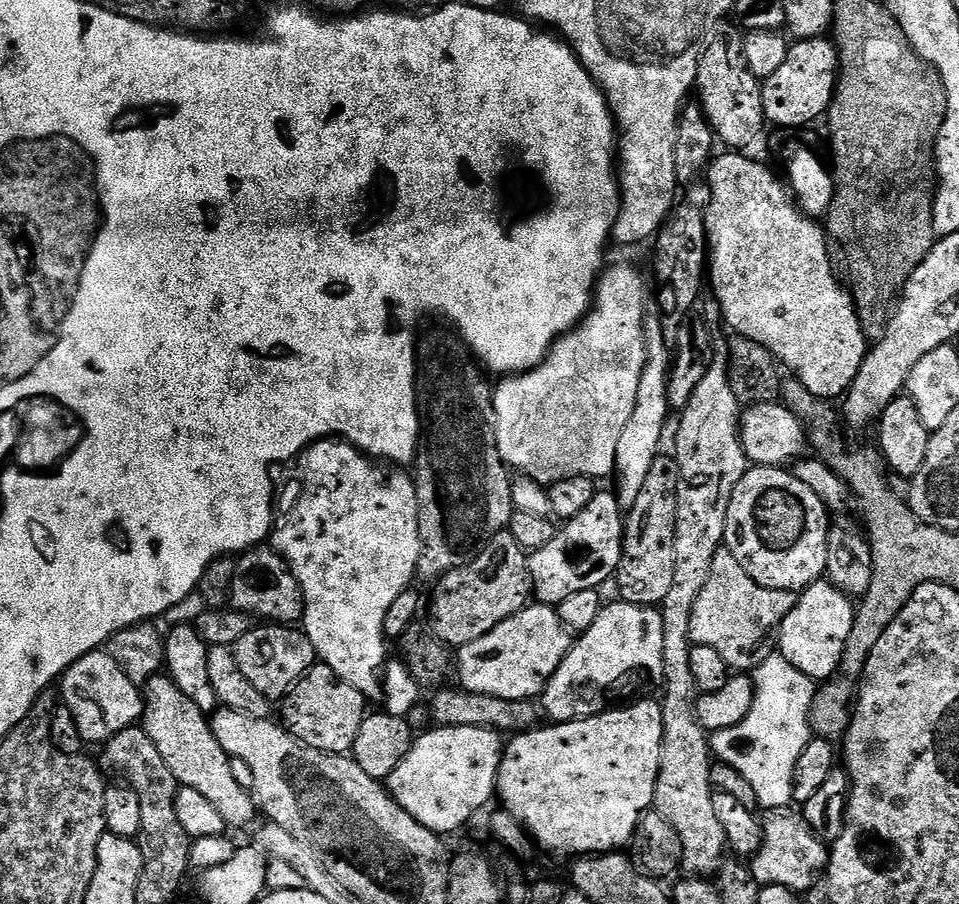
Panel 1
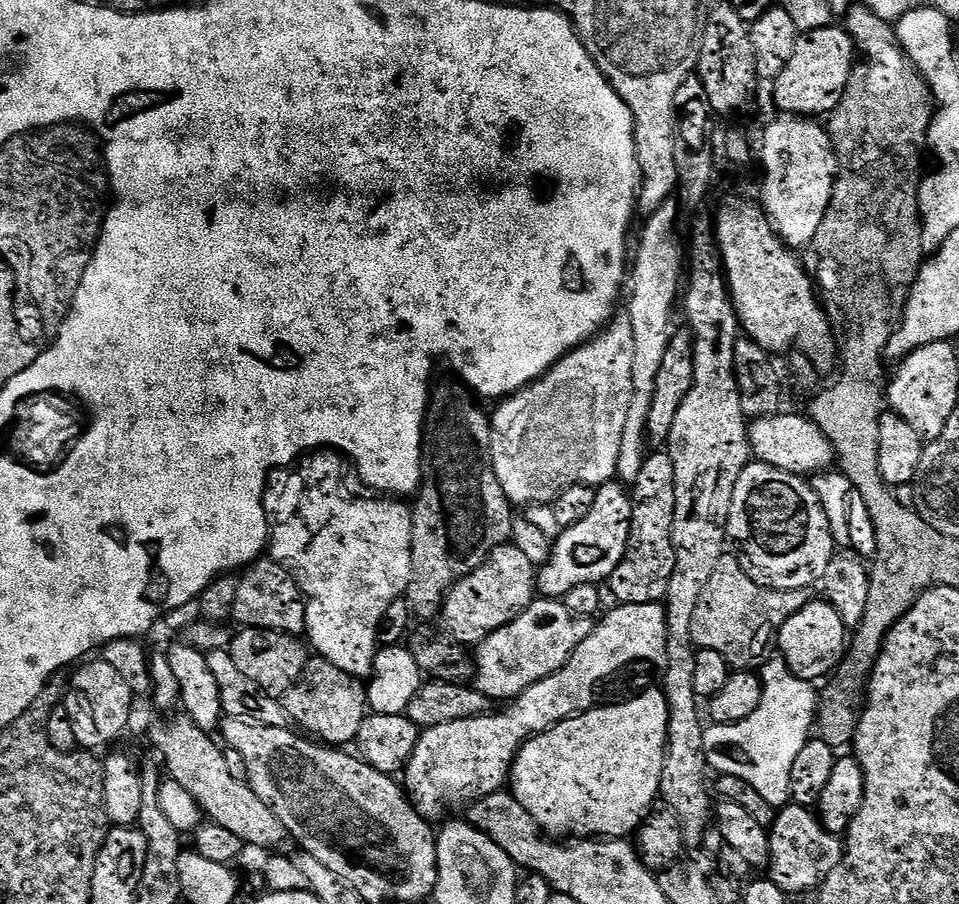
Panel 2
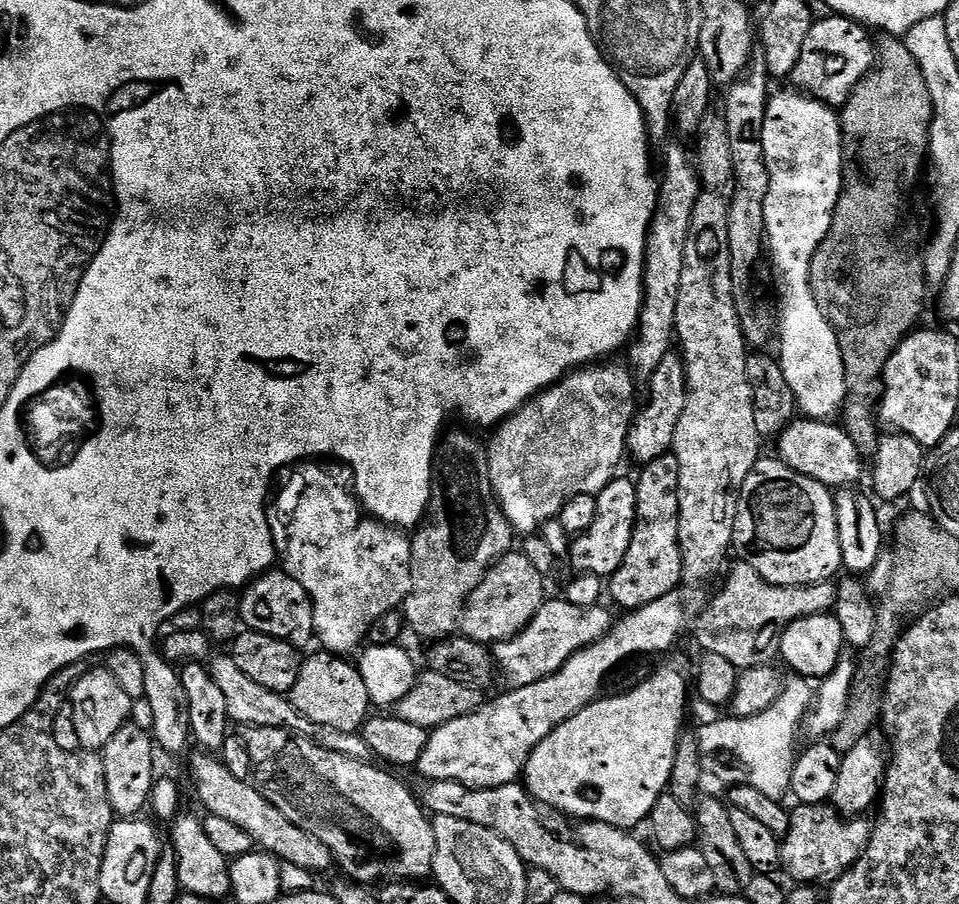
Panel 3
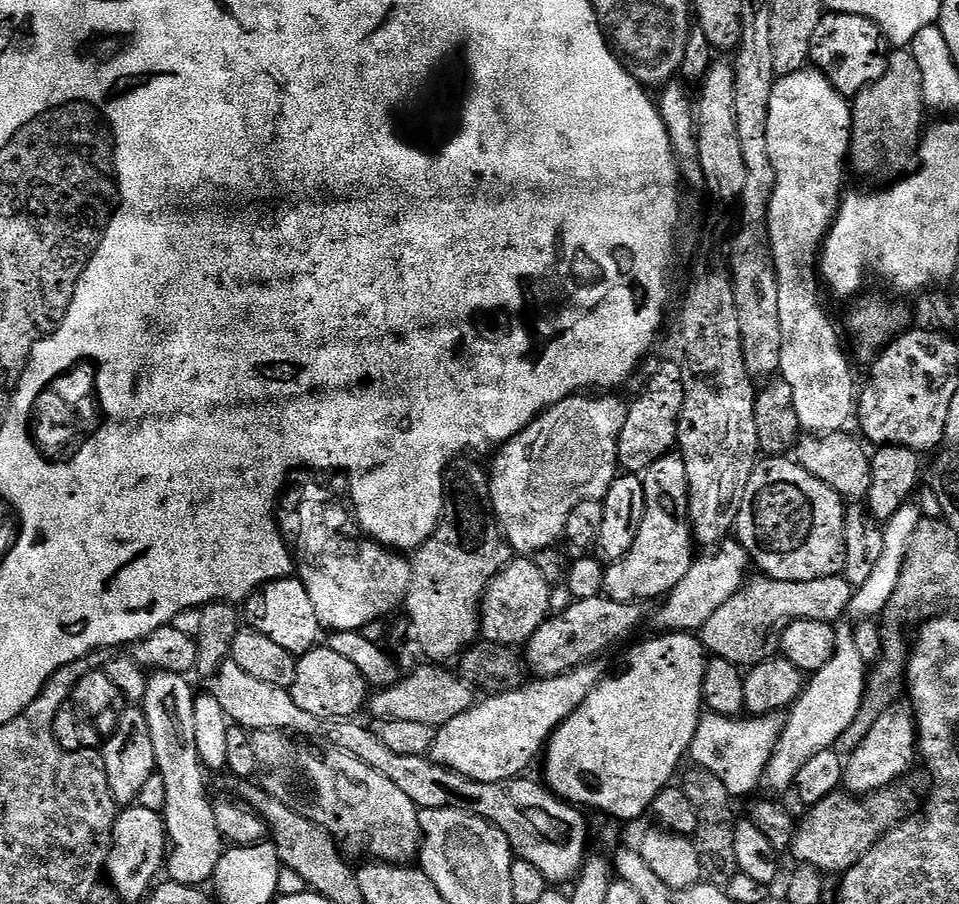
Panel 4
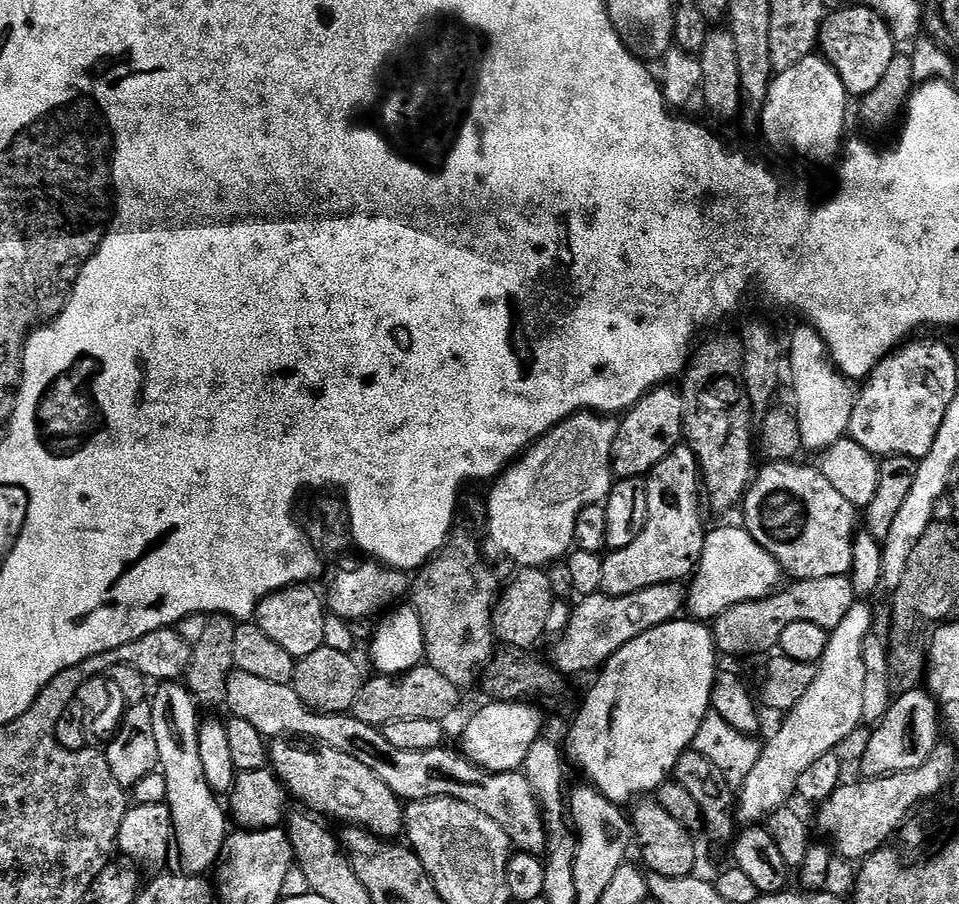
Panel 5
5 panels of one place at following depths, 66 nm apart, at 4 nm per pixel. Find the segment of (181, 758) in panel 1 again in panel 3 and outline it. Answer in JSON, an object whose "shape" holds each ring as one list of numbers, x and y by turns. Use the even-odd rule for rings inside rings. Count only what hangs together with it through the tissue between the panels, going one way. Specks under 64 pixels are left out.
{"shape":[[200,755,204,756,196,756,189,762,188,772,192,775,192,788,207,815,226,818,226,822,242,826,242,830,250,834,257,849,267,852,269,856,274,856,283,863,302,866,302,870,310,870,314,874,333,871,332,855,326,846,322,846,322,842,318,842,312,834,306,834,306,830,290,823,286,814,282,814,282,810,262,798,262,794,256,791,248,780,234,778,234,774,230,774,230,770,226,770,226,766,220,761,219,755]]}

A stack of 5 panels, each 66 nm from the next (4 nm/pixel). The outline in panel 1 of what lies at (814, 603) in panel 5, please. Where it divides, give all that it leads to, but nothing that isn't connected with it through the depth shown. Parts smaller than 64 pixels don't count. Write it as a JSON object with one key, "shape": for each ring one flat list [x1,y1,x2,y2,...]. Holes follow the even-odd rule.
{"shape":[[721,546,714,554,714,566,710,570,710,578,706,578,706,586,702,586,702,594,698,594,698,602,694,602,694,614,690,614,690,638,693,645,701,644,710,646,710,650,718,650,722,658,728,663,729,669,739,670,748,674,757,668,762,662,766,662,768,656,773,655,778,640,774,633,779,629,780,623,794,610,798,596,795,592,786,590,774,590,763,588,730,554,730,550]]}

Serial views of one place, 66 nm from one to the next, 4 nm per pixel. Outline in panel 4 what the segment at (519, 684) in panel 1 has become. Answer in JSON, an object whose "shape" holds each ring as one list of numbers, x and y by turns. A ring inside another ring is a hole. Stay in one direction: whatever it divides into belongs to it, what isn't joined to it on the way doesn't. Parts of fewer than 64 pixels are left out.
{"shape":[[601,594,594,598,575,601,562,613,549,615,547,620,534,630,528,643,523,645,522,656,527,667,536,671,537,677,561,676,564,672,582,664,595,661,607,648,624,640,640,624,639,604,619,604]]}

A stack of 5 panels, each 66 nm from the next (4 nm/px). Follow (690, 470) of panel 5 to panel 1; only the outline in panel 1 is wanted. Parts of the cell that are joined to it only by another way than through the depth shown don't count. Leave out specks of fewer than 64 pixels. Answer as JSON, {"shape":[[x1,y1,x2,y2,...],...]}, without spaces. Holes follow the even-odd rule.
{"shape":[[671,455,657,456,654,466,646,473,646,483,638,493,638,502,627,509,624,521,624,549,620,564,616,567,614,585,620,591,619,599,626,604,637,604,643,608,658,606,666,598,674,582,674,534,676,533,676,511,678,510,678,466]]}

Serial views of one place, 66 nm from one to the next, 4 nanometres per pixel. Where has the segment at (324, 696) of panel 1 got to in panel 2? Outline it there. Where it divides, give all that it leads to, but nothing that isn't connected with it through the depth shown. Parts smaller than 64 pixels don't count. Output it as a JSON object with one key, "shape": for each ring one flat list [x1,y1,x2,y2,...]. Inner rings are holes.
{"shape":[[312,658,304,667,300,681,282,697,282,703,289,721,297,729,305,728,300,730,309,737,328,746,348,746,355,741,358,726,362,726,364,717,370,712,370,696,364,693,364,684,361,677,338,670,334,662]]}

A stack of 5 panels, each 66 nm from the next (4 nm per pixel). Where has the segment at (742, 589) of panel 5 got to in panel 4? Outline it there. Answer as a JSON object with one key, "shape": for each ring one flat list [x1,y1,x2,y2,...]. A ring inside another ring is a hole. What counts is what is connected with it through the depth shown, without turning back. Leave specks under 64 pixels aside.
{"shape":[[729,538,719,545,709,556,704,556,693,563,692,569,674,586,674,590,668,593,666,599,659,605,660,613,656,616,657,629,664,632,687,632,695,633,722,606,722,602,730,602,734,594,743,588,749,579,750,561,748,551,735,539],[717,551,717,552,716,552],[665,603,665,604,664,604],[664,604,664,605,663,605]]}

